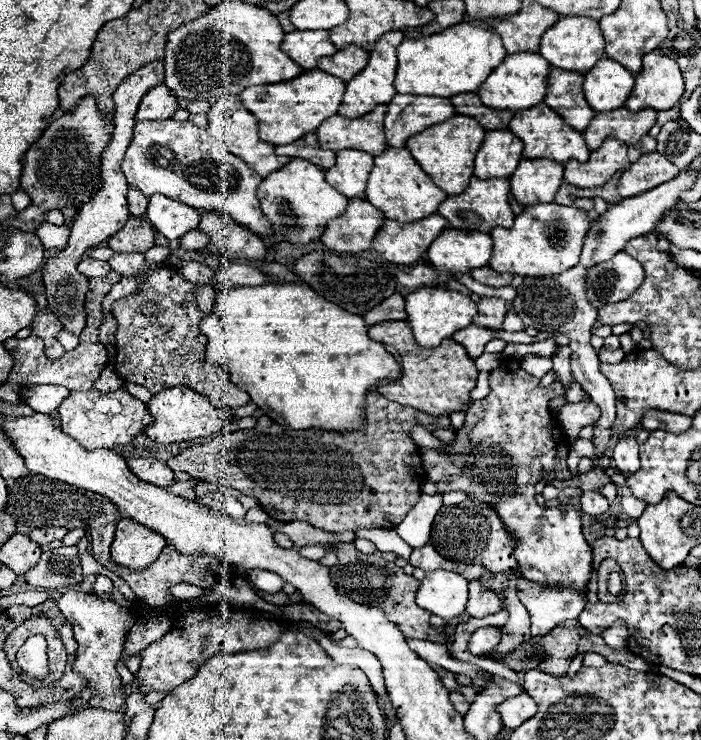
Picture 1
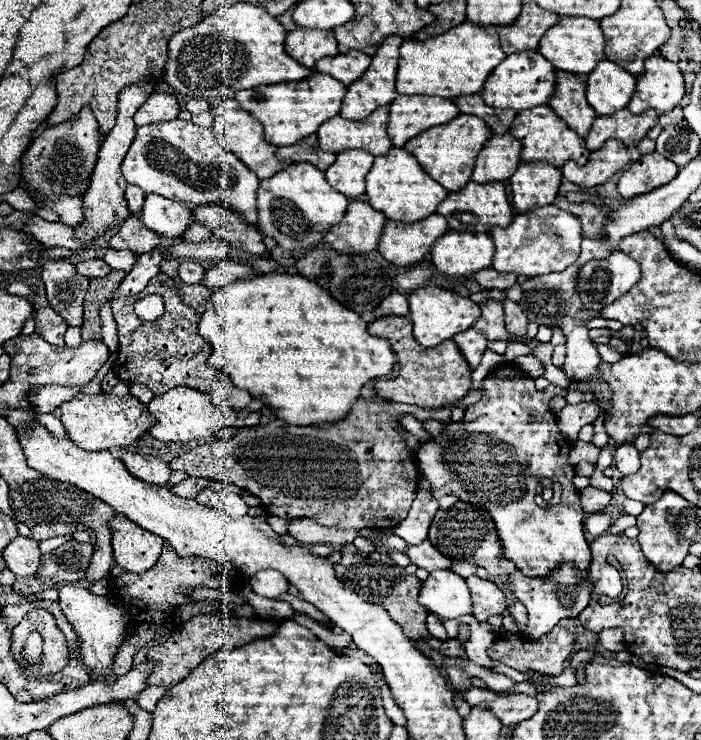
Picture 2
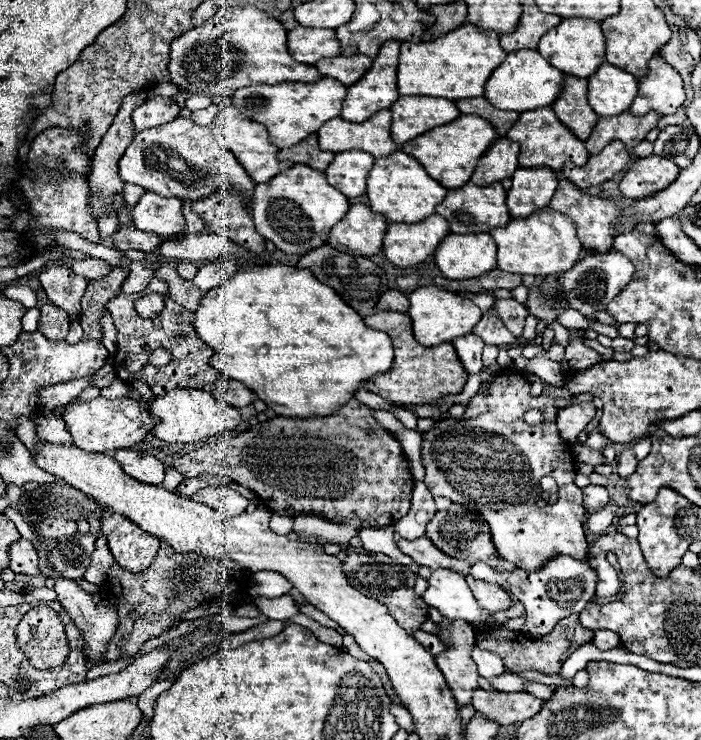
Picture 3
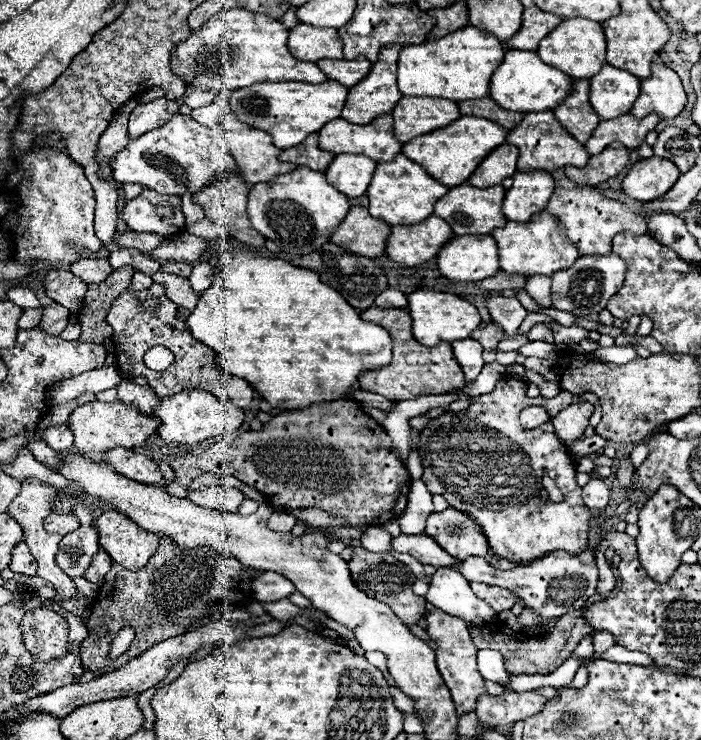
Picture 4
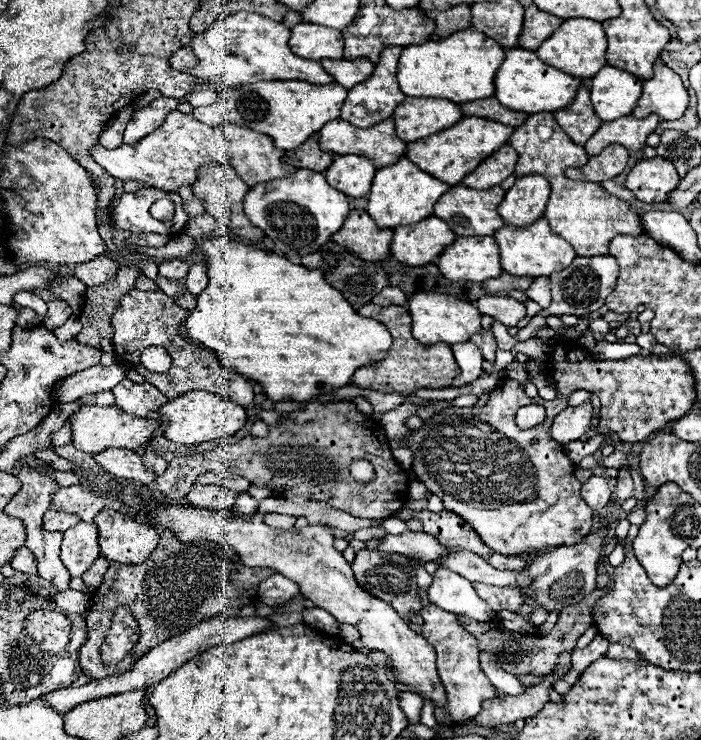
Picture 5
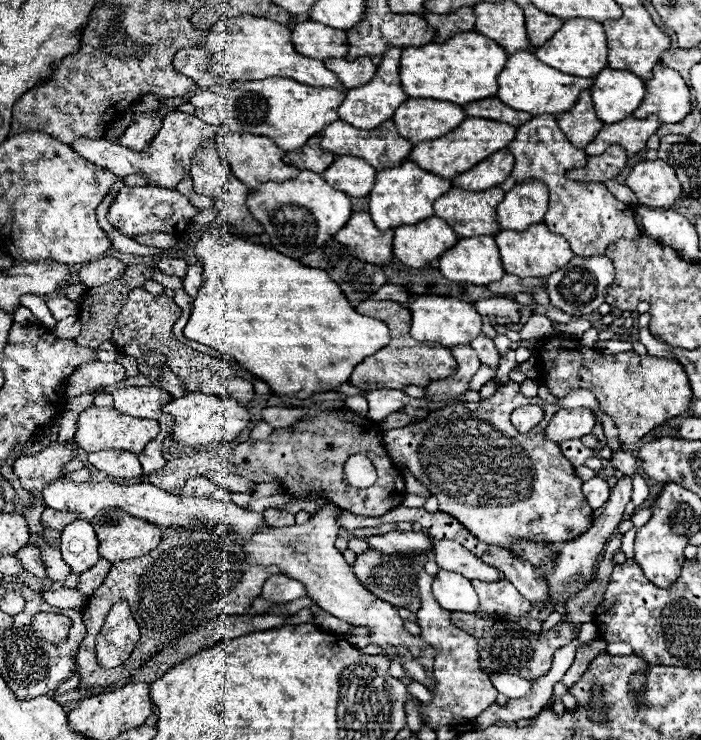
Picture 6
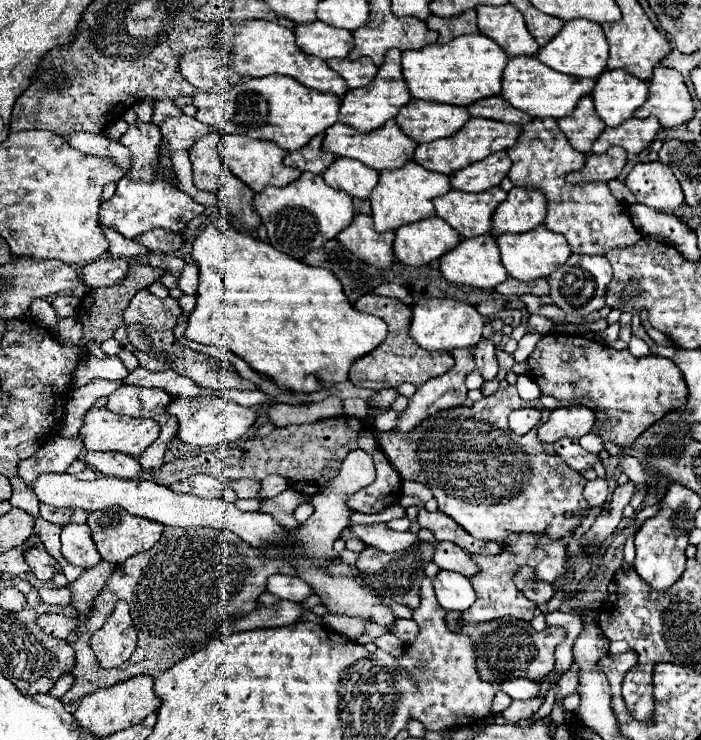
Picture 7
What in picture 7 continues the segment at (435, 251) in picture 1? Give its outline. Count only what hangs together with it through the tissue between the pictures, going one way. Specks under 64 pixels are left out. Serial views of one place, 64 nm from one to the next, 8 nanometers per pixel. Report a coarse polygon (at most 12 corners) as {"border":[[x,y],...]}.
{"border":[[490,236],[440,258],[448,282],[494,288],[508,278]]}

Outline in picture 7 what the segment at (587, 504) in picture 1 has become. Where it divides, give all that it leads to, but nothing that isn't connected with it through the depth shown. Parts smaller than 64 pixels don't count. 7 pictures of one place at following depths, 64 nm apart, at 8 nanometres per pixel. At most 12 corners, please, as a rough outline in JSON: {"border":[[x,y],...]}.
{"border":[[604,478],[586,482],[584,498],[590,506],[608,502],[608,484]]}

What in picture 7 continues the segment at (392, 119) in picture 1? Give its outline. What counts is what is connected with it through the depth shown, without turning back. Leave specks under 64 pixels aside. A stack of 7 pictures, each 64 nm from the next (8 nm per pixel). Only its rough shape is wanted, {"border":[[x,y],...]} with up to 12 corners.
{"border":[[414,98],[394,120],[420,144],[452,136],[464,106]]}

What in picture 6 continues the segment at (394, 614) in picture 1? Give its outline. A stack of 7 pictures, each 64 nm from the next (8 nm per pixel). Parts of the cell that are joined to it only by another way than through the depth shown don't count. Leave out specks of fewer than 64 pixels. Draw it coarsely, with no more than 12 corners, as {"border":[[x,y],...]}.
{"border":[[358,554],[354,574],[380,600],[418,612],[424,554]]}

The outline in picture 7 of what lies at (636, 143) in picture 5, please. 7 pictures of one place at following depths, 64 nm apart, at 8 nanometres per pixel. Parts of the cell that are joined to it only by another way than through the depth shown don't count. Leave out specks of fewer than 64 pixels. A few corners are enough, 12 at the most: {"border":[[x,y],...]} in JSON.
{"border":[[656,116],[606,128],[592,154],[622,146],[630,154],[648,148],[662,126]]}

